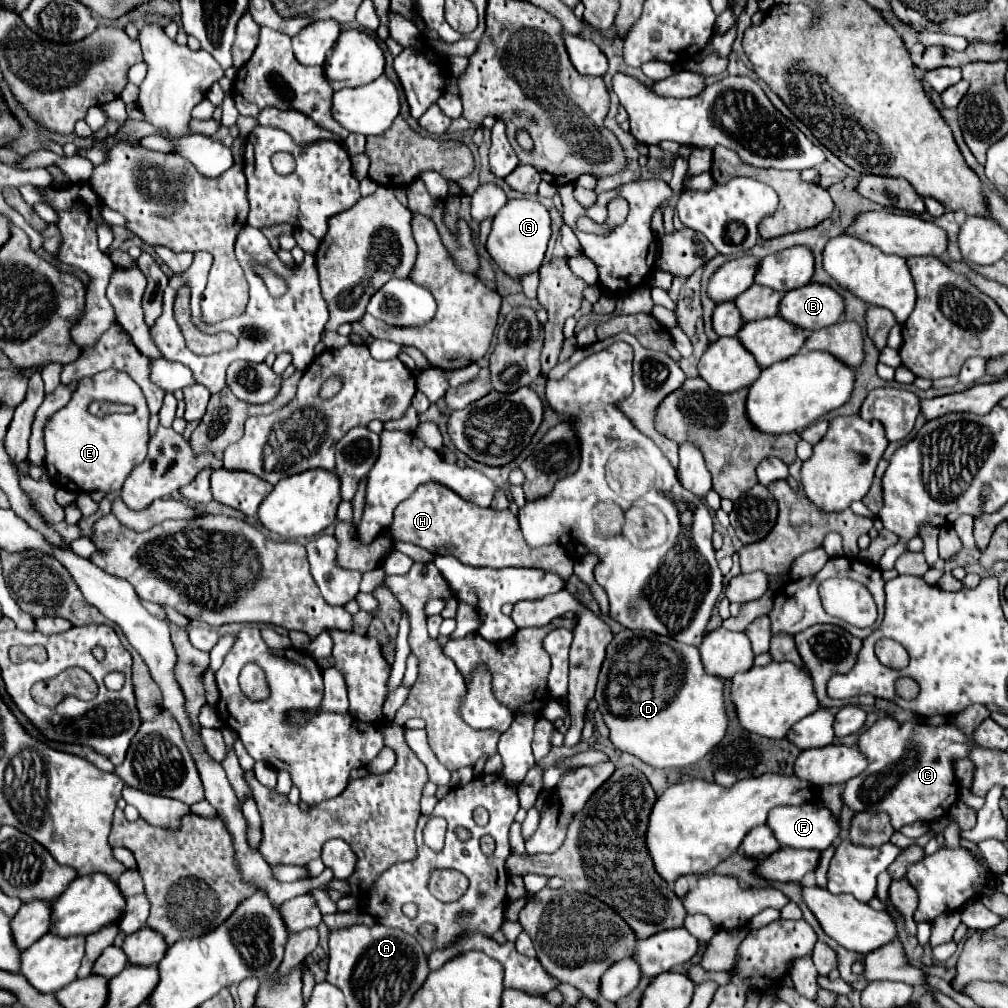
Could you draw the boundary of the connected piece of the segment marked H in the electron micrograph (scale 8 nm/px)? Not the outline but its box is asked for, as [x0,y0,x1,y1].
[390,484,572,580]

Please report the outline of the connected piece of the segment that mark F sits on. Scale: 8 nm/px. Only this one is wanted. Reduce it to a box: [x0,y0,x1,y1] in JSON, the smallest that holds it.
[768,804,840,850]

